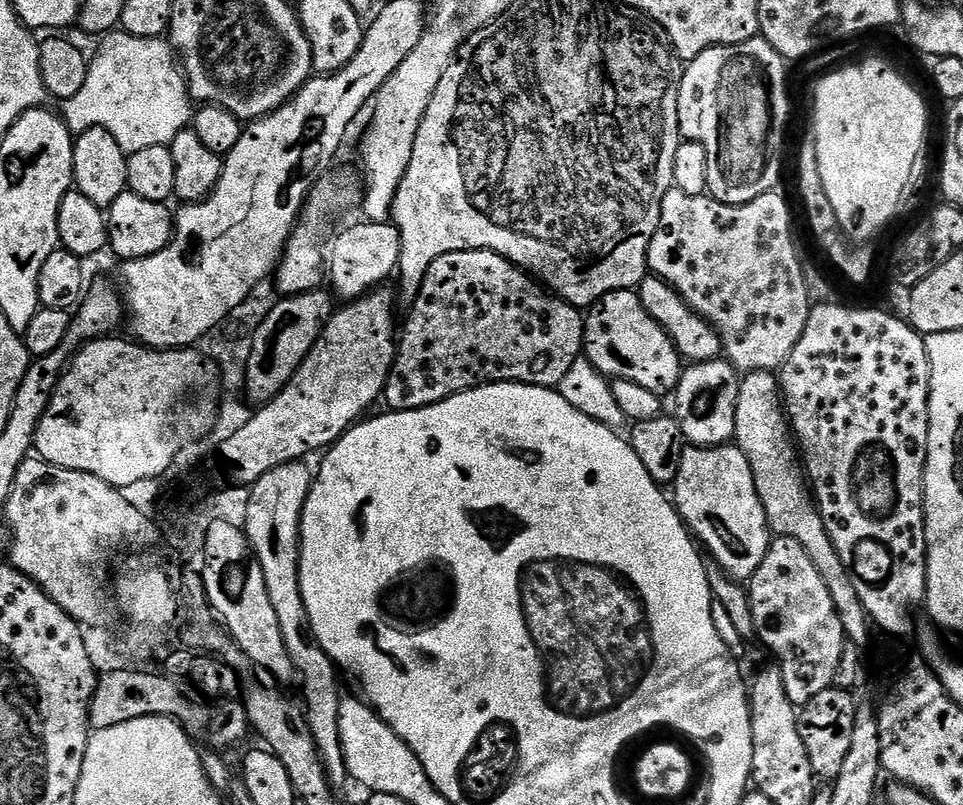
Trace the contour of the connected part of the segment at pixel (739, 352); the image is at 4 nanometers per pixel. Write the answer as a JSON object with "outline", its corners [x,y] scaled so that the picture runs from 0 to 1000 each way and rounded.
{"outline":[[[701,231],[687,246],[683,286],[675,301],[673,330],[676,342],[685,343],[704,363],[721,388],[742,405],[750,419],[750,437],[769,465],[806,462],[814,456],[819,440],[829,430],[841,386],[833,318],[826,313],[822,263],[803,236],[774,253],[751,253],[739,242],[722,243]]]}

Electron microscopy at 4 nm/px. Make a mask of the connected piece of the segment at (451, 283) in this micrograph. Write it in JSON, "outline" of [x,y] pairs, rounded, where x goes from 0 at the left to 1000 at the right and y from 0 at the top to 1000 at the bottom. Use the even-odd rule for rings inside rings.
{"outline":[[[516,313],[459,316],[442,335],[434,370],[425,388],[428,389],[421,402],[418,399],[411,447],[397,493],[409,512],[448,507],[471,489],[501,482],[503,477],[553,477],[576,483],[606,436],[607,394],[603,384],[570,365],[543,333],[537,333]]]}

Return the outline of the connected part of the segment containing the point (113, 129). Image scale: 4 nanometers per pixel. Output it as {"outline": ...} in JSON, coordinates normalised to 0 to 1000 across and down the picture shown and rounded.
{"outline":[[[117,37],[105,50],[107,52],[91,82],[89,107],[85,107],[81,119],[65,125],[64,143],[71,160],[76,166],[94,159],[114,161],[114,166],[118,166],[118,176],[123,176],[131,191],[153,186],[155,181],[178,180],[181,170],[192,163],[201,149],[201,125],[195,117],[195,101],[178,53],[170,47],[143,47],[128,37]]]}

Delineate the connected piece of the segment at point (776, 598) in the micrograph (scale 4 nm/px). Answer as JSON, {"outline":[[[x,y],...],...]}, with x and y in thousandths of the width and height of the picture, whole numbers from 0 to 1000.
{"outline":[[[806,666],[799,675],[795,693],[791,693],[791,703],[787,703],[781,714],[777,747],[781,750],[781,766],[787,790],[802,804],[803,812],[810,819],[808,829],[822,875],[833,877],[841,872],[841,867],[854,862],[854,857],[867,851],[868,834],[879,804],[874,768],[868,761],[866,743],[862,743],[862,733],[854,713],[849,713],[849,703],[841,698],[841,688],[837,688],[837,683],[833,683],[825,668]]]}

